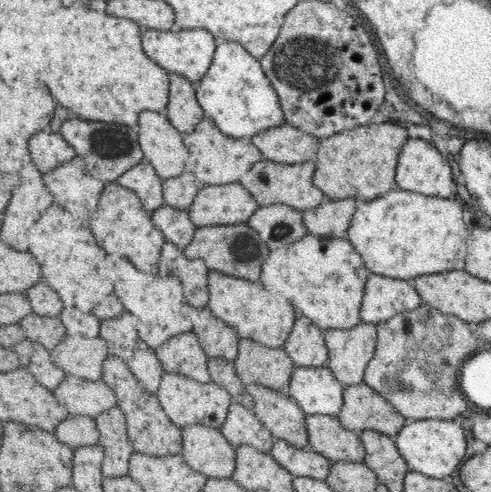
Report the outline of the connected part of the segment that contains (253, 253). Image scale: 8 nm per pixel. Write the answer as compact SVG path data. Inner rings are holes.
M214 225L196 228L192 242L183 249L188 258L202 259L210 271L217 271L228 276L260 281L260 272L264 260L268 260L269 248L261 242L256 231L250 225Z

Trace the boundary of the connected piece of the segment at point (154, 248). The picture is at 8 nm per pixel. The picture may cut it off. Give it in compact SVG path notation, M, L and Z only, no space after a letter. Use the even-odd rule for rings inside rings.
M108 182L101 192L90 222L92 222L94 238L108 254L120 252L141 271L158 272L160 252L166 240L164 240L164 233L153 224L150 213L142 208L136 192L123 187L118 182Z

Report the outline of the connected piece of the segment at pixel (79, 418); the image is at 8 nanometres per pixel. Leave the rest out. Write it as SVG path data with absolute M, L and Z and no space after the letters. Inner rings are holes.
M84 415L69 416L54 433L60 443L74 450L99 444L100 434L92 417Z

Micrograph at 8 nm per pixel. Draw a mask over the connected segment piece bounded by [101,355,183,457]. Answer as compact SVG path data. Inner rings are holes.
M108 355L102 365L101 378L116 395L116 404L124 413L129 441L133 444L135 452L156 457L170 457L182 453L183 430L170 421L170 417L160 406L156 393L149 392L140 384L124 359Z

